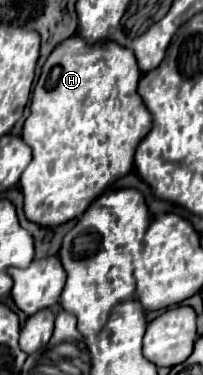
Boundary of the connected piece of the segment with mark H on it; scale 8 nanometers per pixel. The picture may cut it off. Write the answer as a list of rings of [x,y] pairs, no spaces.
[[[80,35],[62,41],[46,59],[34,89],[30,117],[24,123],[22,139],[32,147],[32,161],[20,177],[26,219],[42,227],[58,227],[80,217],[102,191],[128,175],[134,165],[134,153],[140,141],[152,129],[152,115],[138,95],[140,69],[132,49],[116,41],[98,41],[88,45]]]

